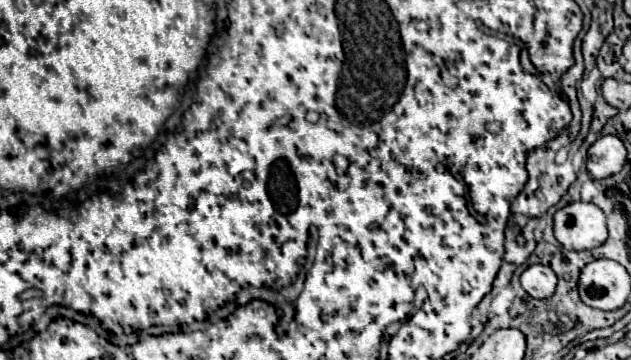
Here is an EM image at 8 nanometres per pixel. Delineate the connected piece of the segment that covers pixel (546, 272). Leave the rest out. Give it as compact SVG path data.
M534 264L528 266L522 276L520 276L522 288L532 296L532 298L550 298L556 292L556 274L550 266L544 264Z

